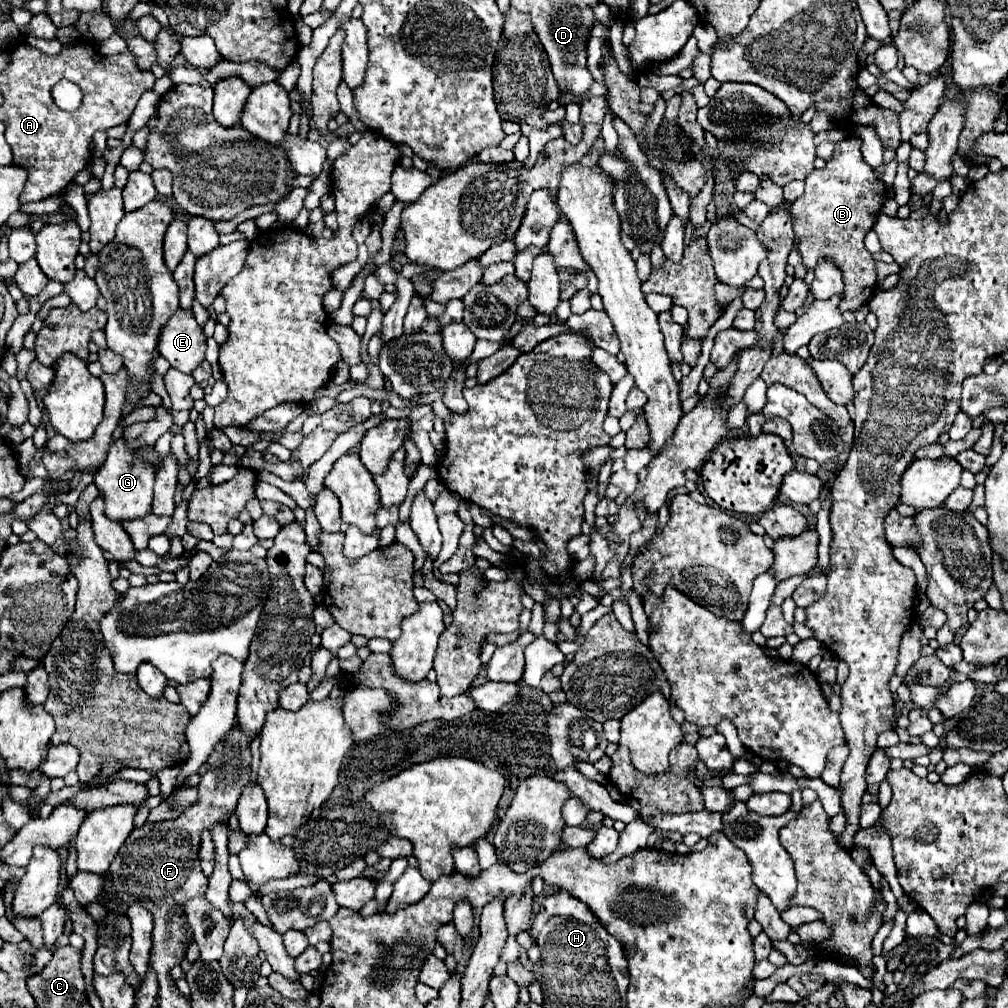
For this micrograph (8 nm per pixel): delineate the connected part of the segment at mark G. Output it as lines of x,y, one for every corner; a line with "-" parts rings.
115,440
111,444
109,456
105,464
99,468
95,476
95,486
105,498
105,514
111,520
133,520
141,518
151,512
151,500
153,500
153,480
155,480
155,468
149,468
149,464
141,464
137,456
133,456
135,450
127,448
125,440

